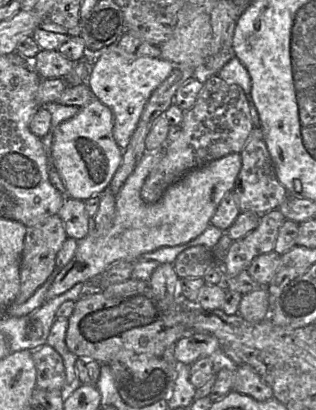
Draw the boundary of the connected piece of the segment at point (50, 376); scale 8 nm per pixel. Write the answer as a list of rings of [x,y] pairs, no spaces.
[[[46,343],[30,351],[36,368],[36,388],[62,390],[65,385],[65,367],[60,354]]]

